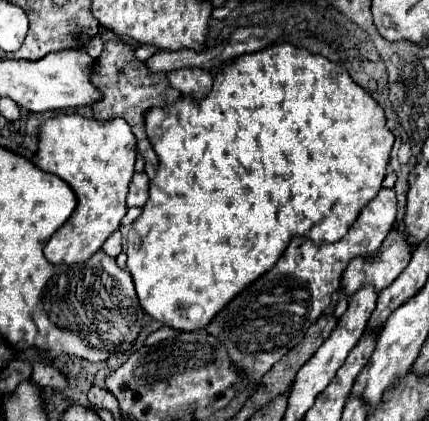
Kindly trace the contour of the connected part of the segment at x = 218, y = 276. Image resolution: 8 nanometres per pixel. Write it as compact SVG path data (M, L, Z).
M288 43L238 57L234 65L218 73L212 91L200 103L190 101L188 97L180 97L180 101L170 107L156 107L148 111L146 133L160 159L160 167L156 177L150 181L150 197L144 205L144 211L134 221L128 233L126 267L132 273L142 309L156 321L176 331L194 331L208 327L208 321L212 321L212 317L216 317L216 313L220 313L220 309L228 305L228 301L232 301L232 297L236 297L240 289L248 289L248 285L252 285L256 277L262 277L264 273L268 273L268 269L272 269L272 265L276 265L280 255L284 255L284 249L290 245L292 237L306 237L314 243L340 241L358 219L358 213L364 209L364 205L368 205L368 201L376 197L376 191L380 191L394 145L394 135L386 127L384 111L362 87L358 87L350 79L346 69L334 65L322 55L312 55L306 49L296 49Z

